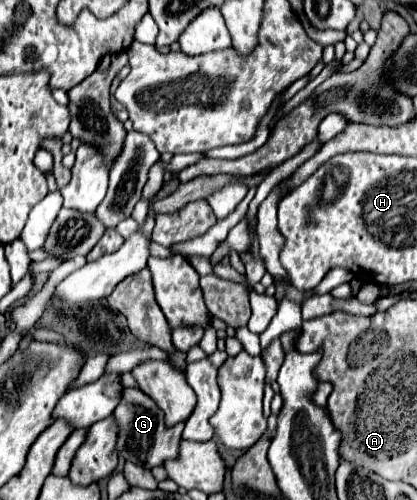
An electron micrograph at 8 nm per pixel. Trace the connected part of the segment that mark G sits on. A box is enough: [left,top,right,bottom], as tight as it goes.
[114,389,184,469]

